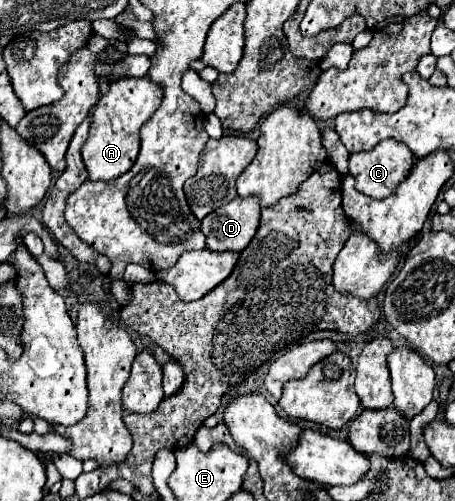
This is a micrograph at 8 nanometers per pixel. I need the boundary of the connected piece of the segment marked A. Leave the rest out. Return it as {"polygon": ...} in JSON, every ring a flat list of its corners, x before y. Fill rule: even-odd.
{"polygon":[[149,77,119,79,111,83,109,91,99,99,99,103,93,109,89,139,81,149,83,163,87,167,91,181,111,181,133,167,141,149,139,143,141,125,147,123,149,117,157,111,161,99,163,99,163,87,153,83]]}

